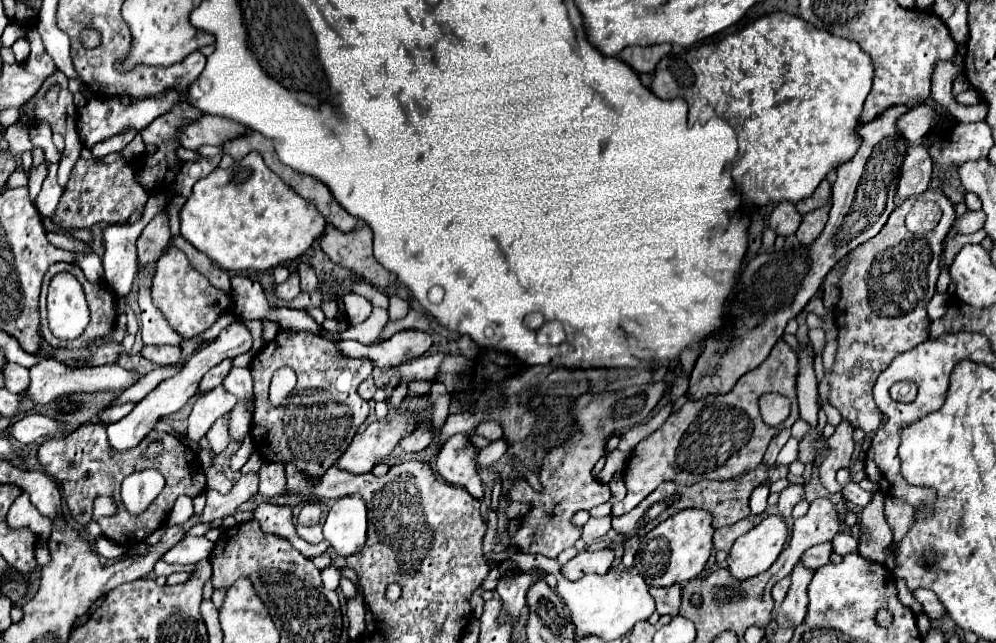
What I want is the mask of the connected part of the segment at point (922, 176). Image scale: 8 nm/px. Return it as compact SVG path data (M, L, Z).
M911 145L903 161L897 195L901 199L907 199L911 195L921 195L923 191L927 191L931 181L931 171L933 171L933 161L927 149L923 149L921 145Z

